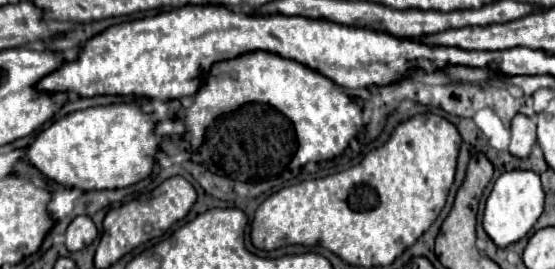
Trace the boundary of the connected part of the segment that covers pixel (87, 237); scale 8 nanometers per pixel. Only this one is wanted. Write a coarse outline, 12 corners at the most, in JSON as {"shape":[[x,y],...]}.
{"shape":[[77,216],[65,232],[69,252],[97,238],[91,218]]}

